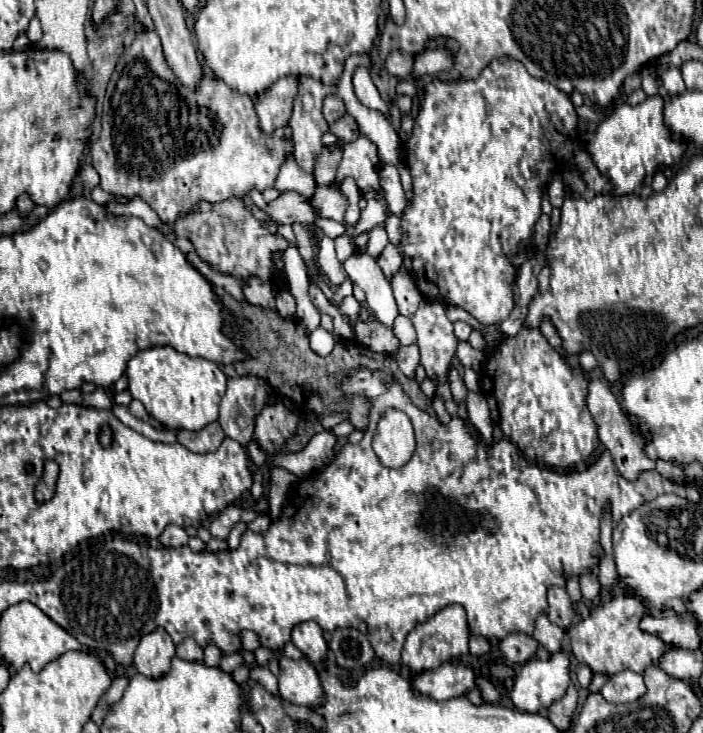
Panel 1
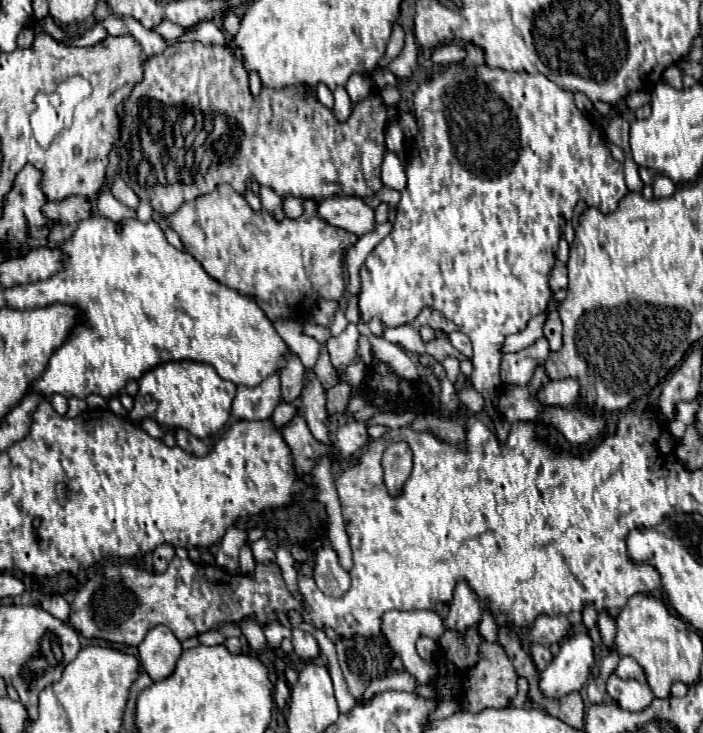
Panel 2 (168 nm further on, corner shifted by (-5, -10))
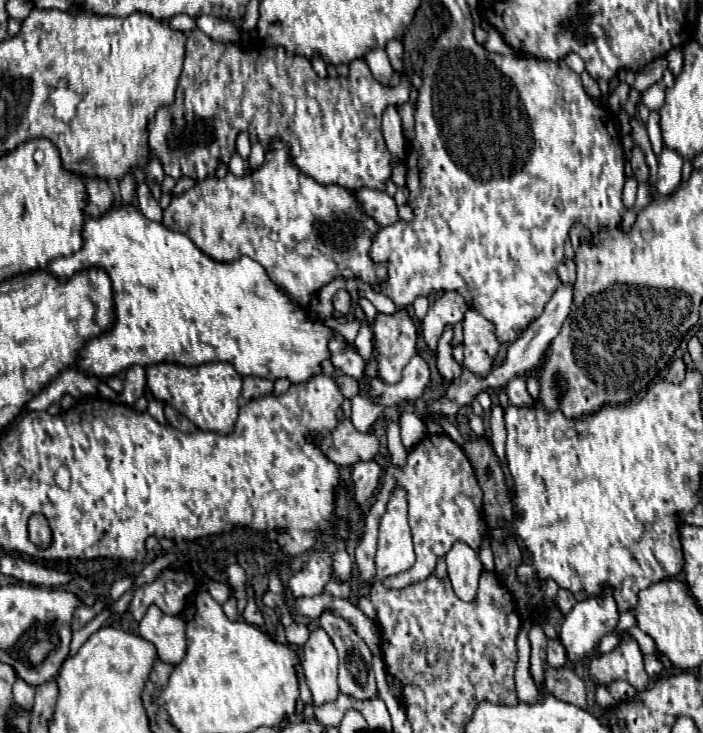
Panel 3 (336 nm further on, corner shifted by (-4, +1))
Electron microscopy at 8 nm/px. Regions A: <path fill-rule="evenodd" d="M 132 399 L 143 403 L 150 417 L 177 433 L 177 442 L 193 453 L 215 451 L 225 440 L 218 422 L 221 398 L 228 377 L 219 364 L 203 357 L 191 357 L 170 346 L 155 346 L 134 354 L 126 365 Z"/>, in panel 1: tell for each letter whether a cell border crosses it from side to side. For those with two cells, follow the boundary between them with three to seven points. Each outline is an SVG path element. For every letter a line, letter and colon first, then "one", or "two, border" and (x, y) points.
A: two, border (217, 421), (209, 422), (199, 430), (182, 428), (175, 431)

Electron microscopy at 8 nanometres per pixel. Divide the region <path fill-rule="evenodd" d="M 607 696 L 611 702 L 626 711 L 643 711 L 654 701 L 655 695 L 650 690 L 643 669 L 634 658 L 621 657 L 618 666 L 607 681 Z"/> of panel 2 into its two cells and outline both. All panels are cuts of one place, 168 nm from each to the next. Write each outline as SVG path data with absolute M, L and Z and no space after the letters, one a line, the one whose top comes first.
M621 657L613 675L616 675L616 677L622 680L636 679L637 681L645 682L643 669L638 666L634 658Z
M611 674L607 681L607 696L611 702L626 711L643 711L654 701L655 695L647 682L636 679L619 679Z

